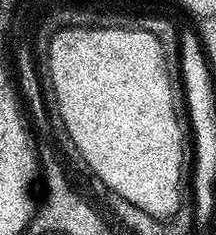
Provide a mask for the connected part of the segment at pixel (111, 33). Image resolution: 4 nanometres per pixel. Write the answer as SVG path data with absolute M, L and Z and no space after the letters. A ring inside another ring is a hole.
M133 26L122 27L66 27L55 31L49 40L49 64L50 76L53 77L54 92L57 93L57 108L61 110L62 124L65 125L65 132L70 136L70 140L74 142L78 154L82 156L89 171L96 173L96 178L108 190L113 190L116 193L115 197L119 200L128 200L130 204L134 204L135 208L140 208L143 212L149 213L150 216L155 215L169 215L181 209L180 204L180 173L184 170L184 134L180 131L180 122L178 119L178 112L174 108L174 100L170 100L170 76L166 76L166 56L162 56L162 44L158 44L158 40L150 32L145 30L135 30Z

